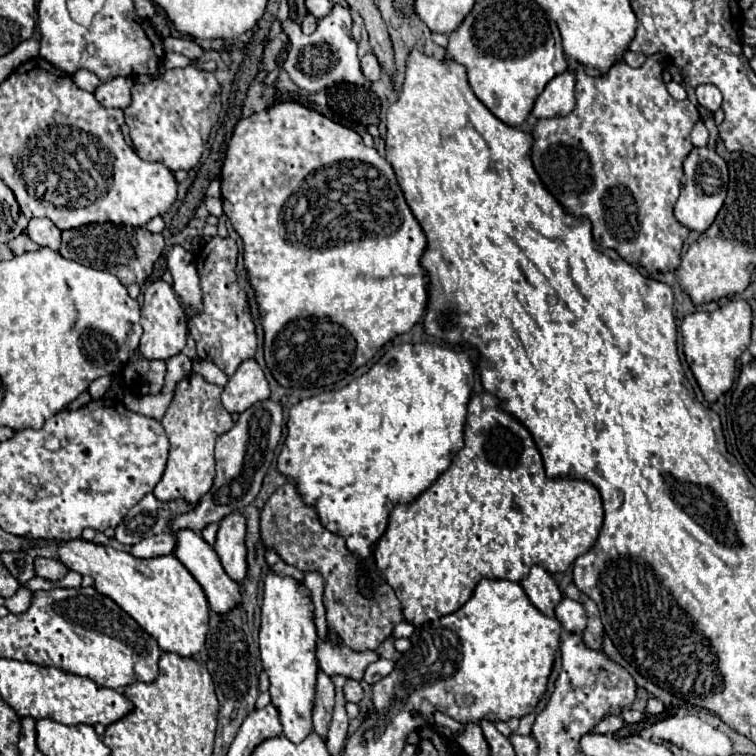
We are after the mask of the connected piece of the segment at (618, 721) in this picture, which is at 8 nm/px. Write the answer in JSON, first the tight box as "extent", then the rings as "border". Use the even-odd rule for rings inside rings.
{"extent":[595,714,625,734],"border":[[[609,714],[609,716],[605,716],[605,718],[595,726],[595,732],[597,732],[597,734],[615,734],[615,732],[621,730],[623,726],[625,726],[625,722],[623,722],[621,716]]]}

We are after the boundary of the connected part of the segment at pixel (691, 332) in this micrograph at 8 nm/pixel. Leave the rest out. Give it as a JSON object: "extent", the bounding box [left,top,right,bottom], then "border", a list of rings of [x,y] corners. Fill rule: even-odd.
{"extent":[681,298,753,402],"border":[[[741,298],[729,300],[729,304],[717,308],[715,312],[693,312],[683,318],[681,324],[685,340],[683,352],[707,402],[715,402],[723,392],[731,388],[737,358],[751,344],[751,320],[753,320],[751,306]]]}

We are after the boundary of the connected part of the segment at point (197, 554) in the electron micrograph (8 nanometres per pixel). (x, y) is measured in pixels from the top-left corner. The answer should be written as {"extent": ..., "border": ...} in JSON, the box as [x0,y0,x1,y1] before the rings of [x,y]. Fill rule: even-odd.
{"extent":[173,530,241,614],"border":[[[177,530],[177,532],[173,532],[173,534],[175,534],[175,550],[173,550],[173,556],[175,556],[175,558],[193,574],[193,578],[201,584],[201,588],[203,588],[203,592],[205,592],[205,596],[207,596],[207,600],[209,600],[209,606],[211,606],[213,610],[217,610],[219,614],[225,614],[225,610],[231,610],[233,606],[237,606],[237,602],[239,602],[239,598],[241,598],[241,594],[239,594],[239,584],[237,584],[235,580],[231,580],[231,578],[225,574],[225,570],[223,570],[223,566],[221,566],[221,562],[219,562],[219,558],[217,558],[213,546],[209,546],[209,544],[201,538],[201,534],[197,534],[197,532],[193,532],[193,530]]]}

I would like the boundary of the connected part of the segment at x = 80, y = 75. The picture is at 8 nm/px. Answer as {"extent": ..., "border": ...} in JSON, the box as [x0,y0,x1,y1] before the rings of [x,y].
{"extent":[73,70,101,92],"border":[[[79,70],[79,72],[75,72],[75,74],[73,74],[73,80],[77,82],[77,86],[81,86],[83,90],[89,90],[89,92],[93,92],[93,90],[101,84],[101,80],[99,80],[93,72],[89,72],[89,70]]]}

